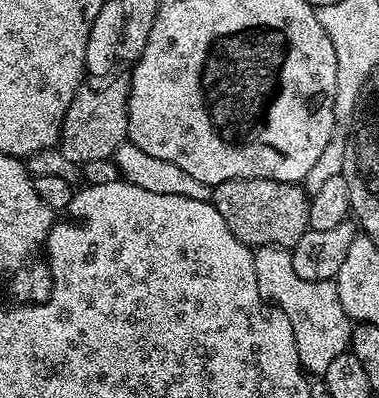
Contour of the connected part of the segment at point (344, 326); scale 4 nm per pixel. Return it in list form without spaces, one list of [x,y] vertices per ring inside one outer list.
[[[283,247],[255,248],[252,252],[252,260],[254,261],[254,277],[258,277],[258,285],[262,288],[263,294],[279,307],[282,313],[286,313],[290,321],[290,329],[294,329],[294,345],[298,349],[301,367],[309,376],[323,377],[326,369],[330,369],[330,365],[334,362],[334,357],[345,354],[352,342],[354,323],[349,319],[346,309],[342,309],[342,301],[338,301],[338,289],[335,282],[331,279],[306,281],[298,277],[298,273],[294,271],[291,254]]]

